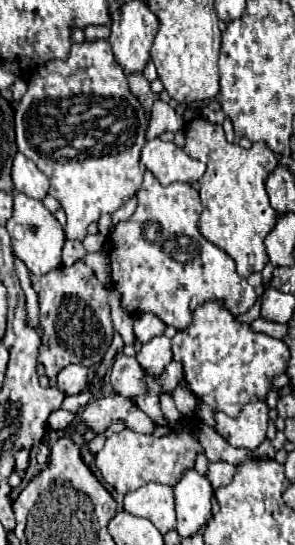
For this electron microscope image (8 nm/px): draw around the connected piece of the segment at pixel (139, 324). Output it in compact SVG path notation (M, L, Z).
M140 314L136 320L134 320L134 336L146 344L146 340L152 340L154 336L162 336L166 330L166 324L154 316L154 314Z

